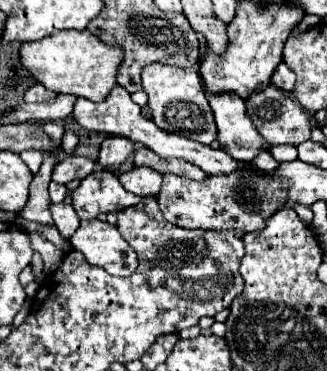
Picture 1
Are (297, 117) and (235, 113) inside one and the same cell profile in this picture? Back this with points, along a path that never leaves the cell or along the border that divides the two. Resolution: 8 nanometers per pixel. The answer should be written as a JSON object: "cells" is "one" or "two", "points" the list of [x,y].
{"cells":"two","points":[[244,99],[247,116],[259,131],[259,134],[272,145]]}

